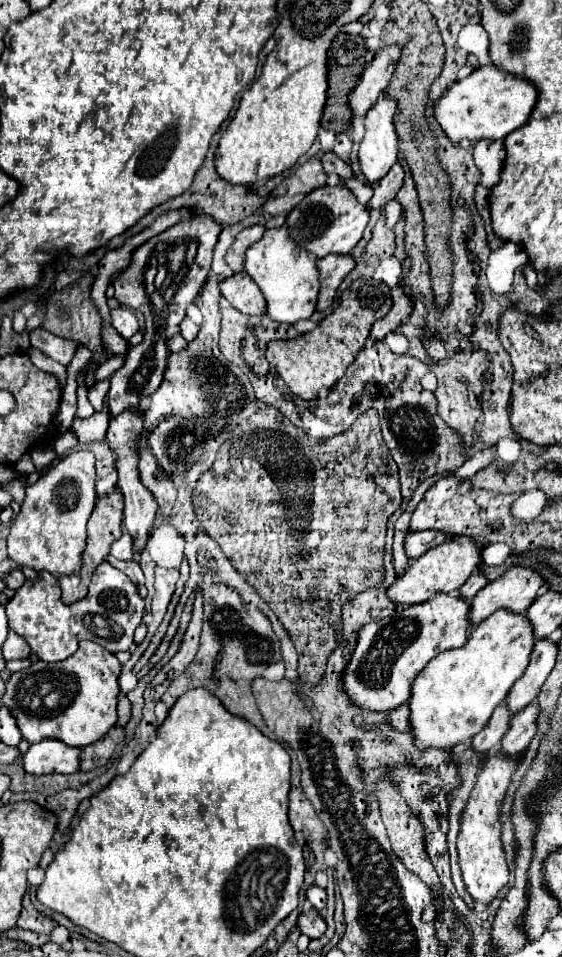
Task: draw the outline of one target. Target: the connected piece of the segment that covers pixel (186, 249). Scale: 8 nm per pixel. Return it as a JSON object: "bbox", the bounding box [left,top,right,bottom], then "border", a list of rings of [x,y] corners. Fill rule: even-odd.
{"bbox":[107,214,221,416],"border":[[[193,214],[191,218],[181,220],[173,228],[161,232],[161,236],[155,236],[139,246],[133,252],[129,268],[123,270],[121,276],[113,282],[115,298],[119,304],[131,310],[139,310],[145,316],[145,328],[141,330],[143,342],[127,350],[123,366],[109,378],[111,388],[107,402],[111,416],[137,406],[143,398],[151,396],[159,388],[171,352],[167,340],[181,334],[179,324],[187,316],[187,308],[195,302],[209,278],[213,248],[219,234],[221,224],[211,214]]]}

